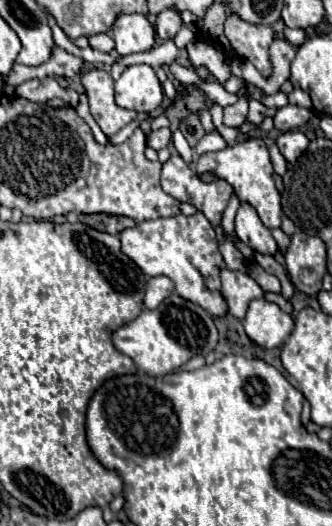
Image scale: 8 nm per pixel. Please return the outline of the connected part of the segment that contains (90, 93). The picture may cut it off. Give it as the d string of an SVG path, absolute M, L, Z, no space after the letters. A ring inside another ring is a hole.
M88 68L80 74L80 82L84 86L84 94L88 96L90 114L106 136L116 134L136 116L136 112L114 104L114 80L106 70Z

